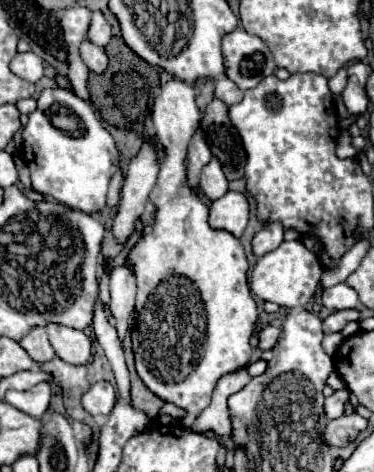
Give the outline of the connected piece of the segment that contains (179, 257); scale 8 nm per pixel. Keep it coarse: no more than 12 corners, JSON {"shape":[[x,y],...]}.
{"shape":[[195,88],[153,104],[165,152],[137,280],[137,374],[191,428],[249,364],[239,238],[187,186]]}

